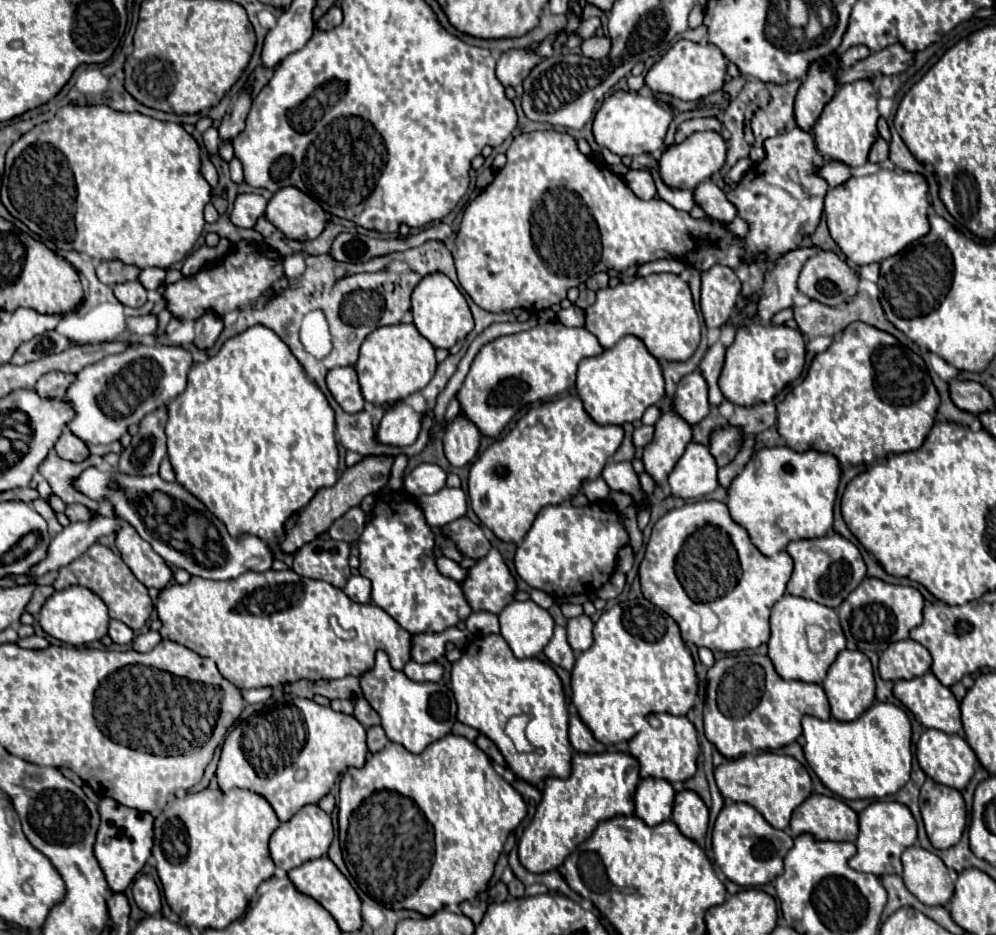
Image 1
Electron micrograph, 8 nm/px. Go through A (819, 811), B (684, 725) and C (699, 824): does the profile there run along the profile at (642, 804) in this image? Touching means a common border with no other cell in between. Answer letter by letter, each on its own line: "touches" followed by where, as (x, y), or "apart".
A: apart
B: touches (658, 778)
C: touches (672, 806)

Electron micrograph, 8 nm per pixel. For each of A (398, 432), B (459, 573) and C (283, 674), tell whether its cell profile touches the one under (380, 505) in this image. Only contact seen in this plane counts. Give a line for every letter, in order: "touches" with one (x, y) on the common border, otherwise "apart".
A: apart
B: touches (444, 574)
C: touches (391, 616)

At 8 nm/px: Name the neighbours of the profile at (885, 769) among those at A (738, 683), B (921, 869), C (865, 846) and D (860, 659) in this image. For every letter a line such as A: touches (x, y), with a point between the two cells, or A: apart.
A: touches (810, 715)
B: apart
C: touches (882, 799)
D: touches (853, 719)

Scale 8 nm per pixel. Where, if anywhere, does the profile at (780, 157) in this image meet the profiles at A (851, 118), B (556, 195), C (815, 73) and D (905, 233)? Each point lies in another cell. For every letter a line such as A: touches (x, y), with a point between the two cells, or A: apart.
A: touches (815, 146)
B: touches (742, 251)
C: touches (801, 129)
D: touches (823, 200)

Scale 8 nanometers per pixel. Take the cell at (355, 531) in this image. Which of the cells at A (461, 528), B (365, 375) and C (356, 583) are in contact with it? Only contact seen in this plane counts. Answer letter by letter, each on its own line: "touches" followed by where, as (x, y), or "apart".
A: apart
B: apart
C: apart

